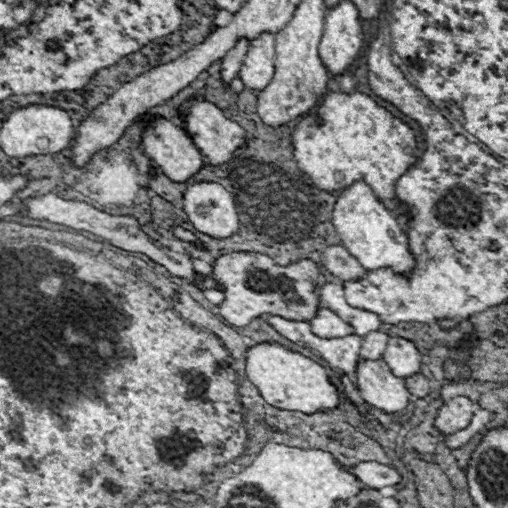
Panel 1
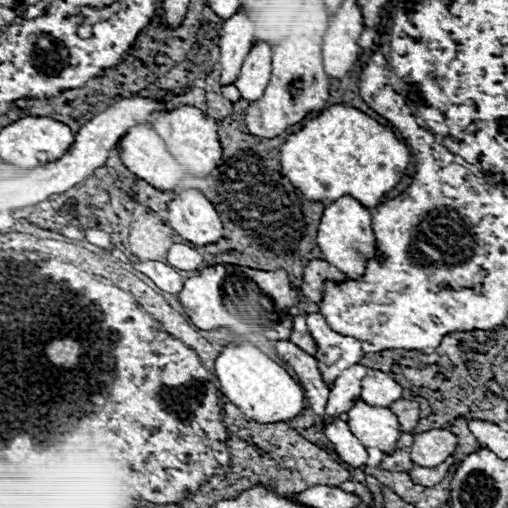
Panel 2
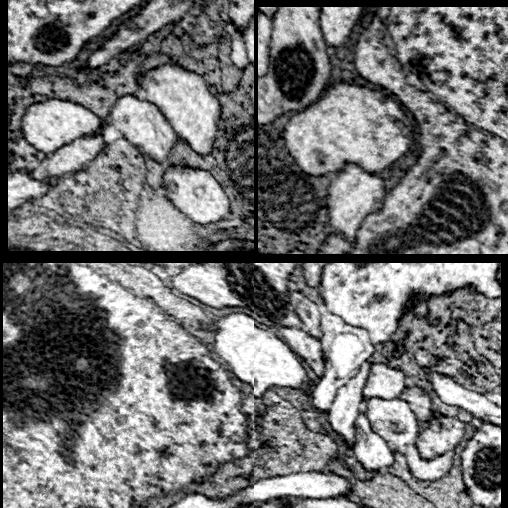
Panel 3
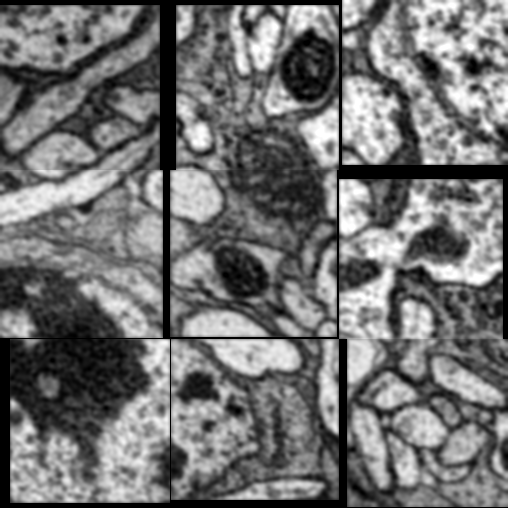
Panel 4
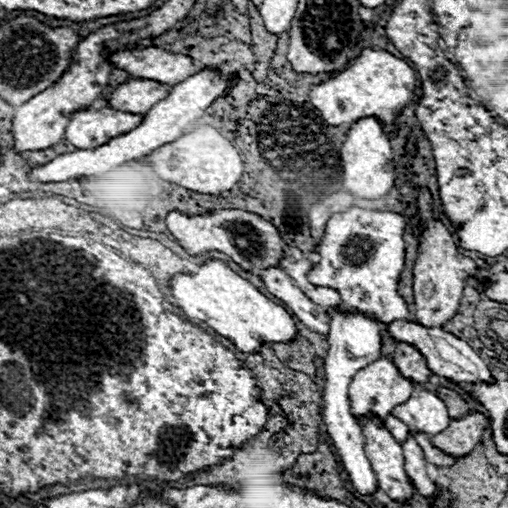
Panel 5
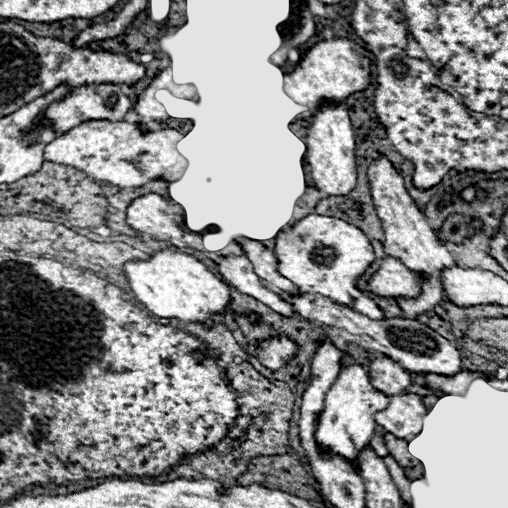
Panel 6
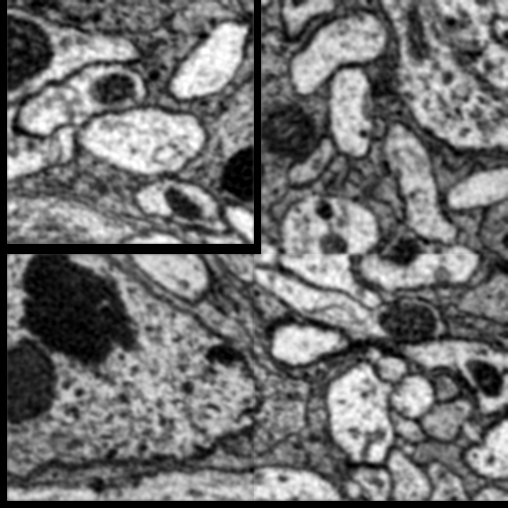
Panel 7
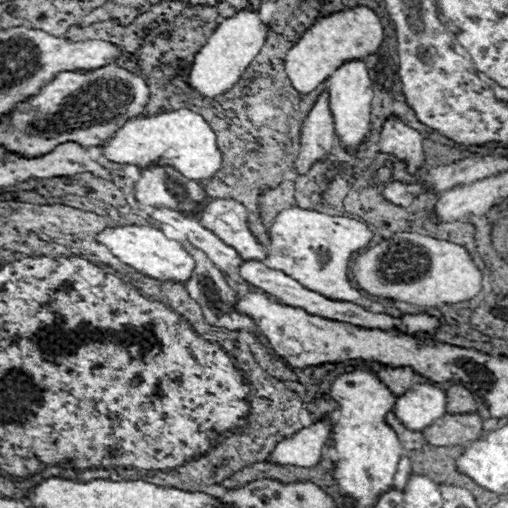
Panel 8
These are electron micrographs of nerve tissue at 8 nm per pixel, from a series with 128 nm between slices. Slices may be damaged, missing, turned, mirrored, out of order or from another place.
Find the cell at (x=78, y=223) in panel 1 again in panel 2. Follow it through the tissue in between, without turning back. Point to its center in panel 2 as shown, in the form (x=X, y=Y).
(x=101, y=240)

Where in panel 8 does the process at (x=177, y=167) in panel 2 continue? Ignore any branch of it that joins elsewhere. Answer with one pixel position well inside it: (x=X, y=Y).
(x=89, y=108)

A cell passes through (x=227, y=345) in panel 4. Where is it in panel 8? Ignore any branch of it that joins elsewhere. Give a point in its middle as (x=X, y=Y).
(x=146, y=250)

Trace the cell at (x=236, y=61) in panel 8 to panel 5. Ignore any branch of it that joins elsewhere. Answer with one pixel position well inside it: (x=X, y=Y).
(x=163, y=125)

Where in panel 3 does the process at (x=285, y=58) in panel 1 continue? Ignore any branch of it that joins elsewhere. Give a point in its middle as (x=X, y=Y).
(x=299, y=67)

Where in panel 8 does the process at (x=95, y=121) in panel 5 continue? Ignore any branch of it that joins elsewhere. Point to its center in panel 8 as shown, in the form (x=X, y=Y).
(x=181, y=138)

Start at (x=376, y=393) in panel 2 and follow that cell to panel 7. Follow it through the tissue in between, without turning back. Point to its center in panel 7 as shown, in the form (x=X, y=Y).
(x=358, y=403)

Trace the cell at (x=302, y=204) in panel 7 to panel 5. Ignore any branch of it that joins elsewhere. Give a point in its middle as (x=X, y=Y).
(x=363, y=251)

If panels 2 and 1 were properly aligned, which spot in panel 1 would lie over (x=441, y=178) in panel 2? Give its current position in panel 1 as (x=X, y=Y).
(x=447, y=149)

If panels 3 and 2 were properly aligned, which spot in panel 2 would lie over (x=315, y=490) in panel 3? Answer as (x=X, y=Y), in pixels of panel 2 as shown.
(x=299, y=505)

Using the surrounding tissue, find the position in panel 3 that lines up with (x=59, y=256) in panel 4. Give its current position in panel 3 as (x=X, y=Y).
(x=61, y=238)

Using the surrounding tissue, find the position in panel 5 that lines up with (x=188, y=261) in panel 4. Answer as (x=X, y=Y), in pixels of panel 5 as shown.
(x=207, y=237)

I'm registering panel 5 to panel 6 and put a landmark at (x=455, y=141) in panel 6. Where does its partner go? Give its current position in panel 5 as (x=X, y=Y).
(x=493, y=149)

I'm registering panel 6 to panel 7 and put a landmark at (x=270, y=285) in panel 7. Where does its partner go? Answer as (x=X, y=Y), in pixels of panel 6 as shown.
(x=258, y=288)

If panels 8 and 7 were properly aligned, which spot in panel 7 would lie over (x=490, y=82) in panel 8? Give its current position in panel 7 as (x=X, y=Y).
(x=489, y=75)

